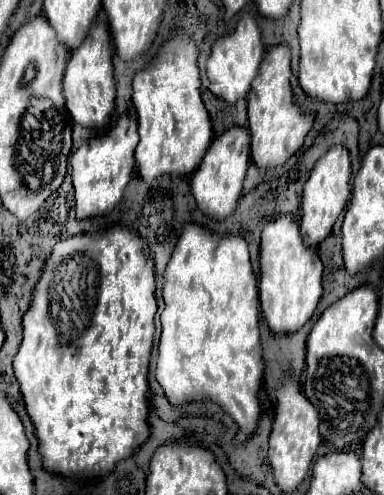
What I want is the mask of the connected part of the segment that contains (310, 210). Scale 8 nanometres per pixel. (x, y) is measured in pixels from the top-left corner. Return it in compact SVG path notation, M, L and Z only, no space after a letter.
M333 146L329 152L325 152L309 180L305 182L303 188L303 200L301 200L301 218L299 218L299 228L303 234L303 240L307 246L317 248L329 234L333 224L337 222L339 214L345 210L345 204L349 200L351 188L349 188L349 178L351 178L351 160L349 160L349 152L343 146Z

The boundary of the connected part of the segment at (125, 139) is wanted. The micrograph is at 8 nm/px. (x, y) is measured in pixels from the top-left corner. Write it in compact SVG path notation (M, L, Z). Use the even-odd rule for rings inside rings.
M125 114L117 120L115 128L105 136L87 140L71 160L73 166L73 186L75 186L75 202L77 202L77 218L95 218L107 216L115 204L123 198L123 190L131 180L131 172L135 168L135 146L137 146L137 122L133 116Z

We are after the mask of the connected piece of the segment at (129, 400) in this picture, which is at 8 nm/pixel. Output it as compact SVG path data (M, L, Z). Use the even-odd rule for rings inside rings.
M125 230L123 234L111 236L105 234L79 234L61 240L53 252L51 258L47 258L43 276L35 286L31 308L23 316L23 342L19 352L13 358L13 370L21 386L21 396L27 408L29 418L33 420L35 434L39 440L39 454L43 460L43 468L47 472L65 476L65 478L101 478L107 476L115 464L123 458L129 458L135 448L139 448L149 438L149 426L147 426L147 392L149 392L149 360L153 350L153 336L155 336L155 312L157 312L157 300L155 300L155 274L153 274L153 258L143 248L143 240L139 234Z

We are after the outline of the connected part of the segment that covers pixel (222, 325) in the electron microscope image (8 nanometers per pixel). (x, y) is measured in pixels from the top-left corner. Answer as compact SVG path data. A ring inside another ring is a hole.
M187 224L183 228L183 234L179 236L179 242L173 250L173 256L167 264L165 270L165 286L163 286L163 298L165 298L165 310L161 314L161 324L163 324L163 334L161 334L161 344L159 344L159 360L157 360L157 382L161 384L167 400L171 406L181 406L181 404L189 404L195 400L211 400L217 406L221 406L239 426L237 434L235 434L235 442L243 444L257 428L261 414L263 414L263 404L261 404L261 386L263 386L263 372L265 372L265 360L263 360L263 352L261 352L261 340L259 340L259 290L257 290L257 278L253 278L253 266L249 260L249 248L247 242L241 236L215 236L211 232L207 232L205 228L197 226L197 224Z

